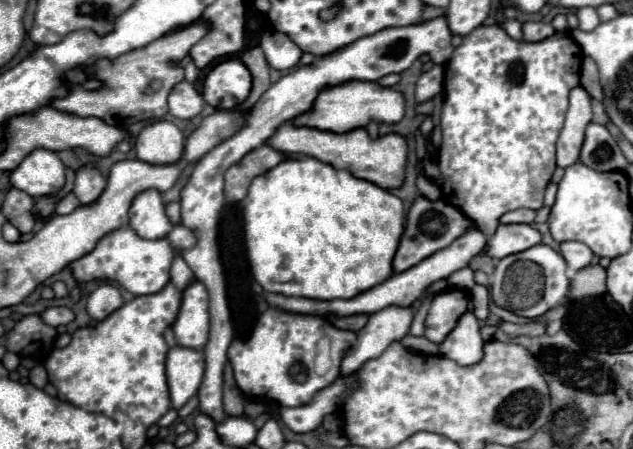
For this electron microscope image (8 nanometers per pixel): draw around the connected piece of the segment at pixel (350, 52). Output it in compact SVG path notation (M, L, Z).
M438 17L432 21L418 23L418 25L382 29L380 33L372 33L372 35L356 39L354 43L342 47L340 51L318 57L310 65L300 65L296 71L280 77L276 83L270 85L268 91L262 93L262 97L254 103L254 107L244 117L244 125L240 131L236 131L232 137L216 145L210 153L206 153L198 161L194 173L190 175L186 187L182 189L182 201L180 201L182 225L186 225L188 229L196 233L198 243L194 249L186 251L182 257L192 267L196 279L204 283L210 295L210 339L204 347L206 373L204 373L204 381L198 391L198 399L200 399L200 411L210 415L214 421L220 423L226 417L222 409L222 369L226 363L228 345L234 337L228 299L226 299L226 281L224 281L224 273L222 273L220 257L218 257L218 247L216 247L216 223L218 223L220 209L224 205L224 171L236 161L240 161L252 149L264 145L266 139L272 137L272 133L282 123L308 113L322 89L336 87L348 81L378 81L380 77L390 75L390 73L402 73L424 53L432 55L432 61L436 65L444 65L454 51L450 39L452 39L452 33L448 29L446 19Z

